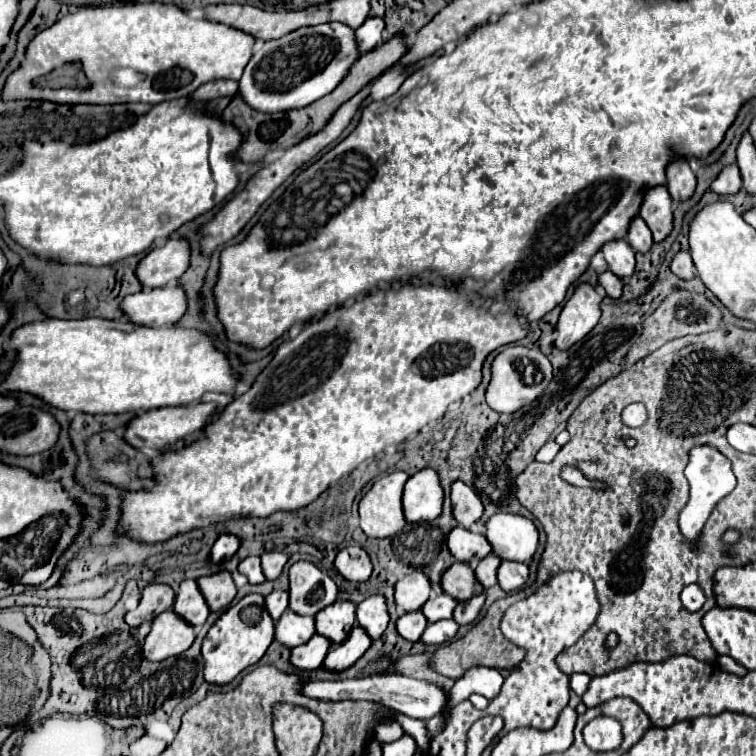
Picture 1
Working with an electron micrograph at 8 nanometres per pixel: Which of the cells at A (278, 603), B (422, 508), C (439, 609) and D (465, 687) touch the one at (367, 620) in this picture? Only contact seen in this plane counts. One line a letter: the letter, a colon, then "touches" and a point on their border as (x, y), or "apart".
A: apart
B: apart
C: apart
D: apart

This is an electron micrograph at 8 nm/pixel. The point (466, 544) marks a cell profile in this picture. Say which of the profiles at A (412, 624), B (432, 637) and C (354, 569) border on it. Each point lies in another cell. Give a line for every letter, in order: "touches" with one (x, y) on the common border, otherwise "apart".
A: apart
B: apart
C: apart

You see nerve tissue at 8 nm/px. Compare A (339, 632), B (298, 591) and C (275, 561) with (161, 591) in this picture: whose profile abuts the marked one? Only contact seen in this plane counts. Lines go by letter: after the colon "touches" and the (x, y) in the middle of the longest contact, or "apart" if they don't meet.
A: apart
B: apart
C: apart

